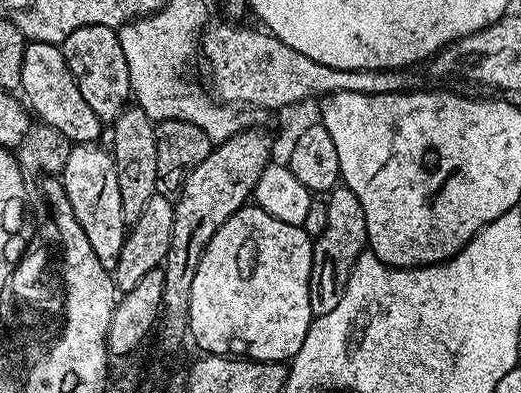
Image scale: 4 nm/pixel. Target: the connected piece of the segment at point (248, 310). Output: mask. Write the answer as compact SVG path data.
M244 206L216 234L196 266L196 279L192 281L190 303L191 341L202 347L201 351L215 356L231 356L247 360L276 360L289 362L304 346L304 334L310 329L310 271L314 240L305 227L280 222L257 206Z

